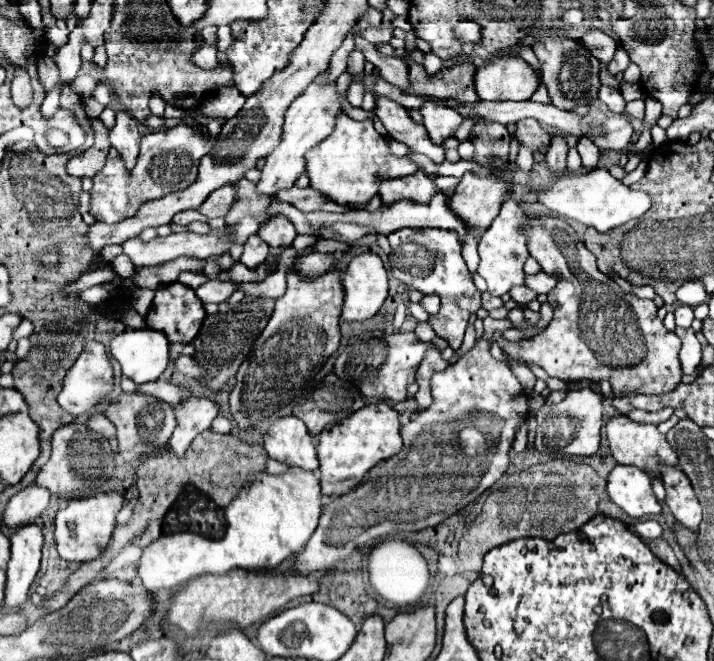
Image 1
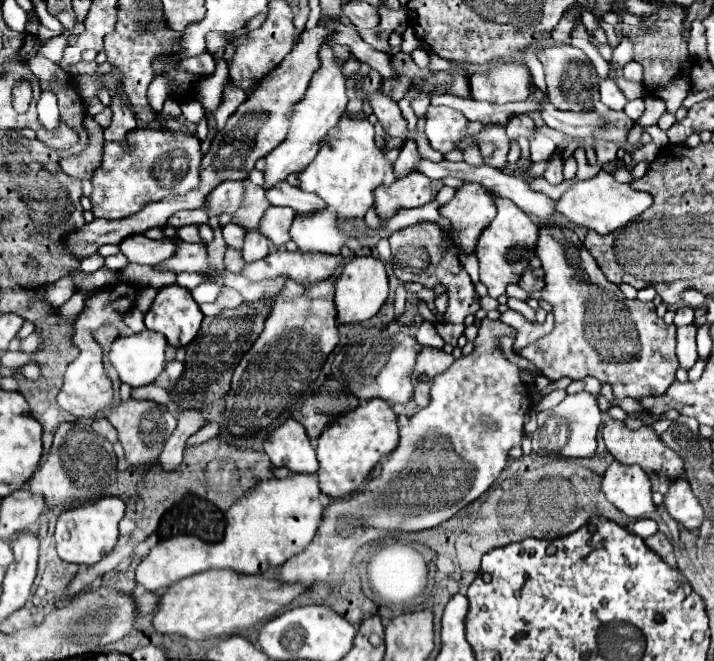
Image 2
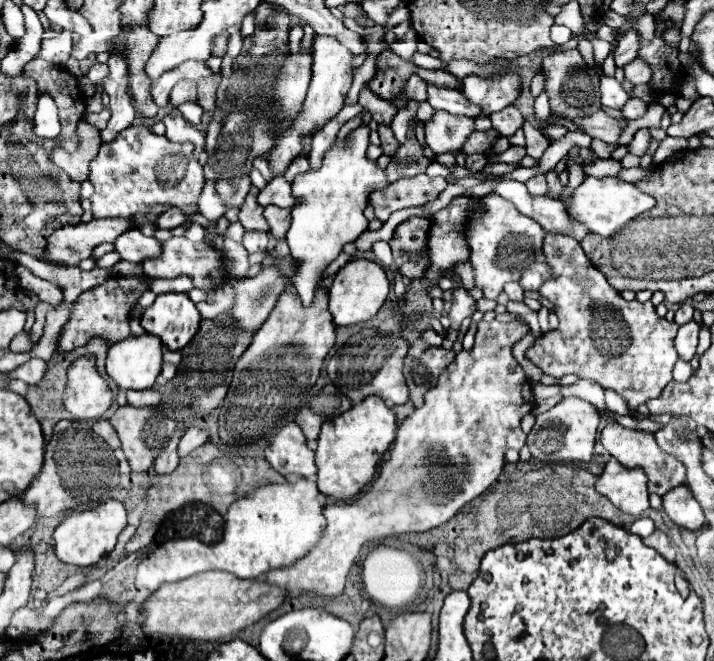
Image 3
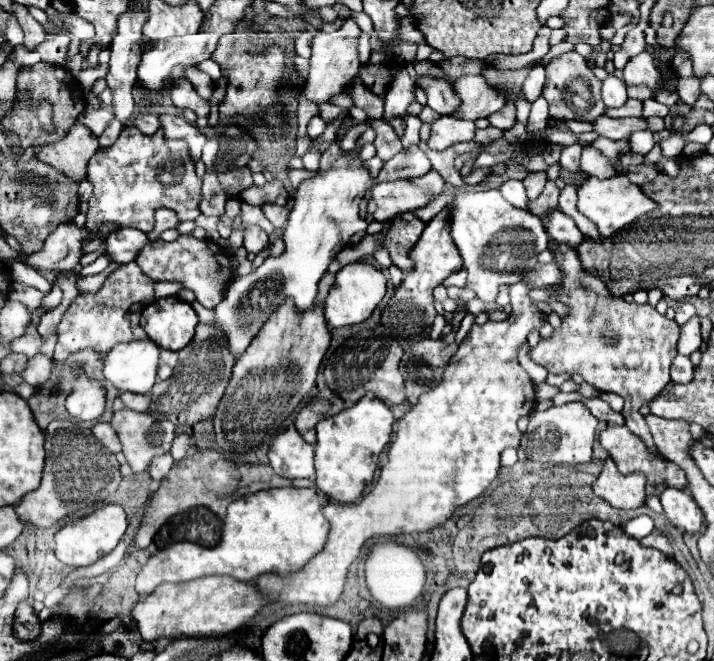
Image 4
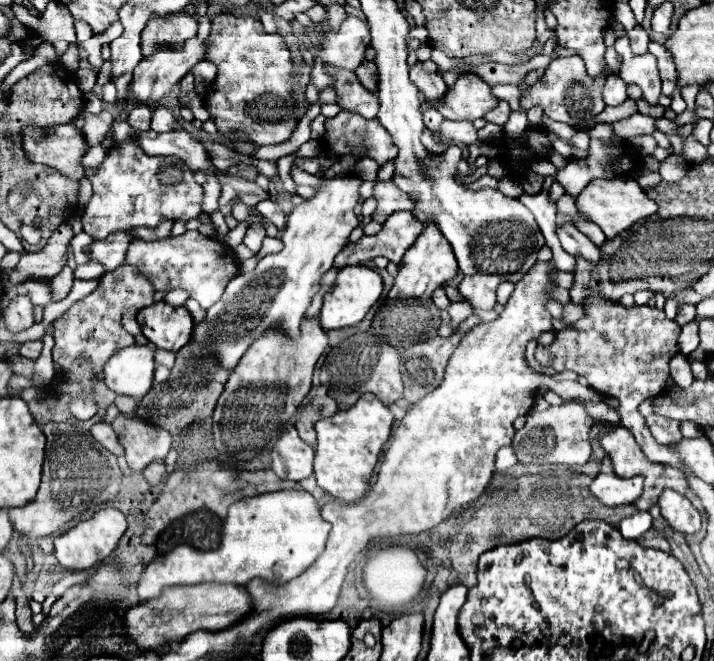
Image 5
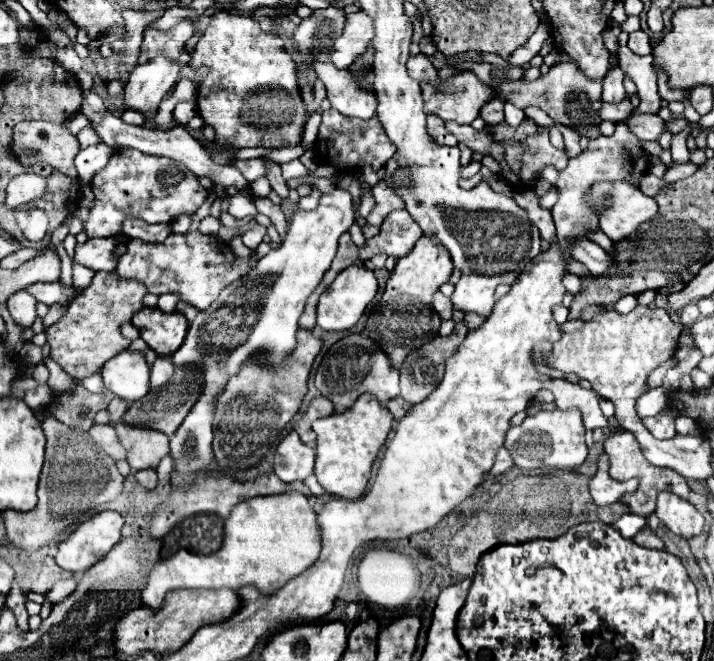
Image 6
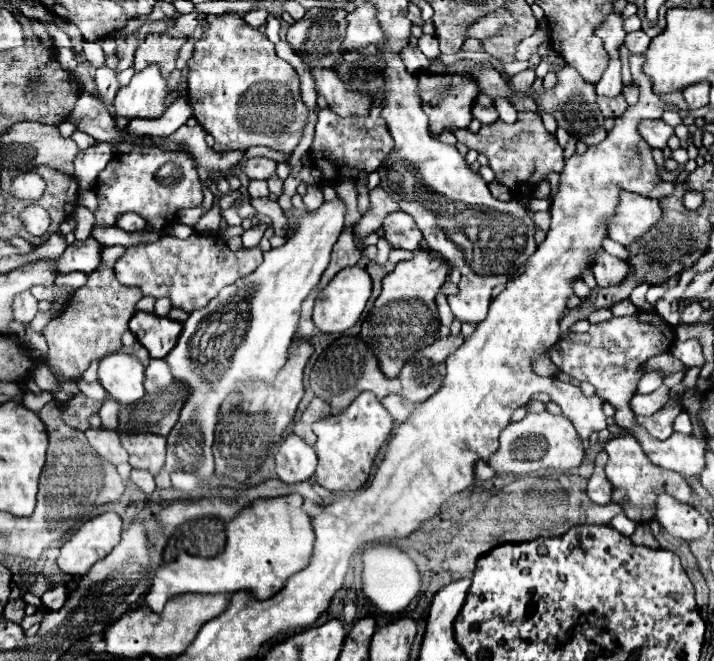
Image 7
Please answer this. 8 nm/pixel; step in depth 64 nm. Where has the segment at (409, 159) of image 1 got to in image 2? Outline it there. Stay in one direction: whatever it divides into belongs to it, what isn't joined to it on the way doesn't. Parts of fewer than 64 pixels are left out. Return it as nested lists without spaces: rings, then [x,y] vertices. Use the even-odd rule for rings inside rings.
[[[340,118],[338,130],[326,138],[312,164],[308,164],[308,168],[300,174],[300,188],[304,192],[318,194],[326,202],[324,210],[296,216],[290,234],[300,246],[300,252],[338,254],[350,238],[348,232],[342,230],[342,224],[352,218],[364,218],[366,210],[374,204],[374,190],[384,182],[396,180],[396,174],[392,174],[392,162],[386,162],[384,148],[376,146],[374,136],[374,126],[368,120]],[[422,159],[415,170],[422,172],[431,180],[442,180],[443,178],[446,178],[446,176],[454,176],[454,178],[460,178],[460,180],[480,182],[480,184],[484,184],[486,188],[494,190],[498,196],[510,198],[510,200],[512,200],[518,208],[522,208],[524,212],[528,212],[528,214],[536,214],[544,224],[550,224],[550,222],[552,222],[552,216],[556,214],[556,210],[554,210],[554,202],[552,202],[546,194],[542,194],[542,192],[534,192],[524,180],[520,180],[520,178],[516,178],[516,176],[508,176],[508,174],[504,174],[502,170],[490,168],[490,166],[486,166],[486,164],[472,166],[472,164],[468,164],[468,162],[450,162],[450,160],[442,160],[442,162],[436,163],[427,159]]]

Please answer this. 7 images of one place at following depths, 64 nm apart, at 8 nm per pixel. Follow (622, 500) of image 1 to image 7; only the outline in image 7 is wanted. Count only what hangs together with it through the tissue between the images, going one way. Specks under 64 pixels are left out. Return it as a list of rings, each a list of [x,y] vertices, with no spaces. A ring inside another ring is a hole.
[[[598,452],[596,468],[588,482],[588,496],[594,504],[600,504],[600,506],[612,502],[612,492],[614,492],[614,486],[608,482],[604,474],[604,466],[606,466],[606,452]]]

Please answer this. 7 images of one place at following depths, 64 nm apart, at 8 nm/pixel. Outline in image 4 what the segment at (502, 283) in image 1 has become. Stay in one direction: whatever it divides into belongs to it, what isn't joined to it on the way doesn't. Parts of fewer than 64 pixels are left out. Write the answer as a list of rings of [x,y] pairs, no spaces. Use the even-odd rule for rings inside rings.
[[[498,190],[458,194],[452,200],[450,208],[452,208],[450,210],[450,214],[452,214],[450,232],[464,258],[464,268],[468,270],[468,288],[474,290],[478,294],[478,298],[484,302],[494,302],[498,296],[498,288],[502,284],[514,284],[514,282],[524,280],[528,270],[536,268],[536,264],[538,264],[536,256],[548,248],[548,234],[546,234],[540,218],[526,210],[512,206],[508,200],[502,198],[502,194]]]

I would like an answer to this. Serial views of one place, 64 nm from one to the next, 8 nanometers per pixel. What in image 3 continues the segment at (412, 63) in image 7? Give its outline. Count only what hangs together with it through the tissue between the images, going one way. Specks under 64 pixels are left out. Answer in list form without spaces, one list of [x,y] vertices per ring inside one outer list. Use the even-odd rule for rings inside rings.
[[[428,86],[428,102],[434,110],[446,110],[452,114],[466,114],[470,118],[480,118],[480,108],[468,104],[468,98],[462,92],[446,90],[440,86]]]

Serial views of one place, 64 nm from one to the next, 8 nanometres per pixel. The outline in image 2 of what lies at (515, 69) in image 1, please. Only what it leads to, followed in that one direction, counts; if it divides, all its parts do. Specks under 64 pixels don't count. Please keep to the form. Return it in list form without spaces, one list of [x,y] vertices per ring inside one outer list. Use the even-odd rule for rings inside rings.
[[[498,64],[488,72],[470,76],[470,92],[474,100],[488,100],[496,104],[514,102],[512,98],[528,98],[532,76],[522,64]]]

